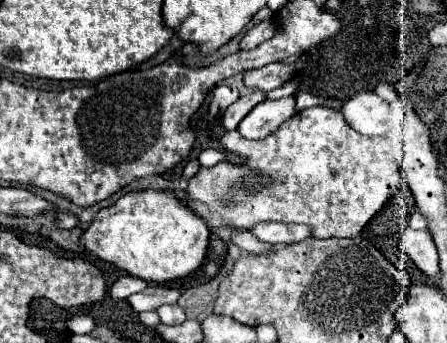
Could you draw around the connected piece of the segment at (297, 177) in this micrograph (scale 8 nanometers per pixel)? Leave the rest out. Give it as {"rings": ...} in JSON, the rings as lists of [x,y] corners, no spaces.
{"rings":[[[311,107],[305,111],[295,113],[291,119],[287,119],[275,133],[271,133],[267,139],[259,139],[259,141],[247,141],[243,139],[237,131],[229,131],[221,137],[221,145],[227,153],[233,153],[241,159],[241,163],[231,163],[231,161],[221,161],[209,169],[201,167],[197,175],[193,175],[189,179],[187,191],[185,191],[185,199],[181,199],[195,215],[199,215],[207,227],[237,227],[237,229],[251,229],[255,223],[259,221],[281,221],[281,223],[297,223],[297,225],[307,225],[311,227],[311,237],[315,239],[329,239],[329,237],[357,237],[361,233],[361,229],[383,208],[385,203],[395,195],[395,191],[401,187],[403,175],[401,169],[393,157],[391,145],[387,137],[367,137],[367,135],[359,135],[357,131],[353,131],[343,115],[335,109],[329,107]]]}

